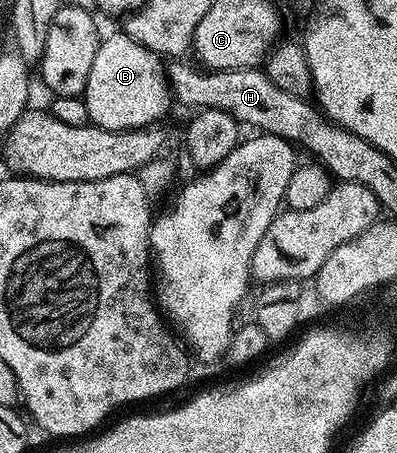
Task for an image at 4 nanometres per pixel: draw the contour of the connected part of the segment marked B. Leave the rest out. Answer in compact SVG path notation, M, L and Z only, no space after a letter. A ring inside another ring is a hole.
M125 33L110 35L107 39L105 36L99 42L84 98L90 123L109 131L131 131L157 124L172 104L163 60Z

